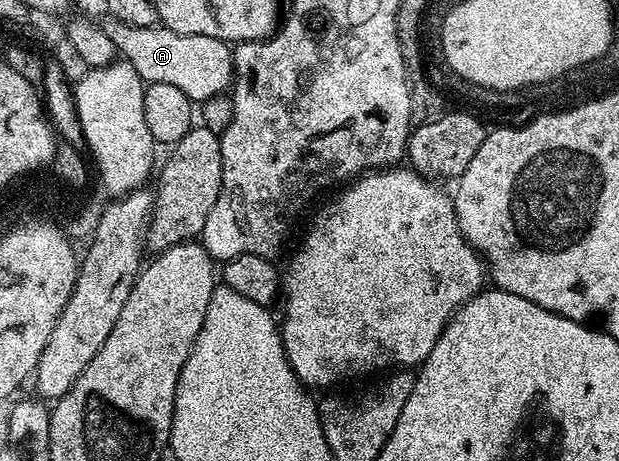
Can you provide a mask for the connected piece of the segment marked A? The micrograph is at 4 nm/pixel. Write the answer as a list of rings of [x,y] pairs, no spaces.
[[[108,21],[103,29],[110,37],[113,48],[140,74],[145,84],[161,83],[182,89],[193,101],[203,101],[215,95],[225,94],[231,88],[232,47],[223,39],[202,37],[190,33],[178,33],[163,25],[131,27],[125,23]]]

